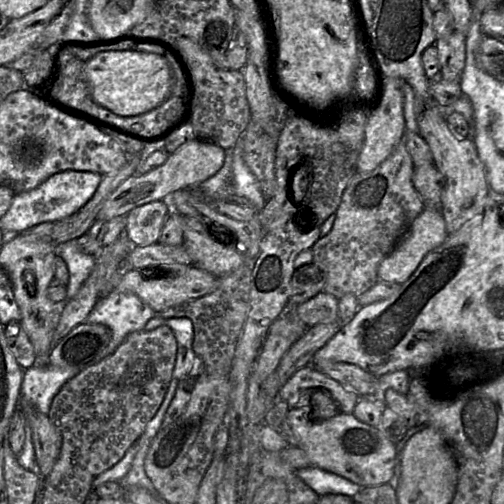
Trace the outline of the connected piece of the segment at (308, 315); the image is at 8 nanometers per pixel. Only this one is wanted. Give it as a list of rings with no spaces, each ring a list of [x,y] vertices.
[[[321,291],[313,298],[296,306],[296,312],[308,328],[329,323],[338,319],[338,298]]]

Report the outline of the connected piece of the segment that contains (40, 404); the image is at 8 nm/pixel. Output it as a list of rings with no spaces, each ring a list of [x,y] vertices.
[[[53,365],[26,369],[21,386],[21,402],[28,402],[42,414],[48,415],[53,399],[62,386],[82,370]]]

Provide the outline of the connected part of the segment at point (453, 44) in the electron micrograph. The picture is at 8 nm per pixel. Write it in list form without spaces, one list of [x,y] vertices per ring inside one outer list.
[[[453,30],[436,41],[439,53],[439,71],[436,80],[459,81],[466,64],[465,32]]]

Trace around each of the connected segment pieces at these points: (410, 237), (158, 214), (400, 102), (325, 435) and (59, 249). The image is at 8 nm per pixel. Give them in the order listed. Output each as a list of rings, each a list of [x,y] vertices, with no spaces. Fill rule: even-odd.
[[[425,206],[424,210],[412,221],[398,240],[394,250],[378,267],[379,282],[396,282],[403,284],[419,267],[428,252],[440,246],[448,233],[441,209]]]
[[[158,200],[138,206],[128,212],[126,232],[132,244],[148,246],[159,242],[170,211],[169,200]]]
[[[384,77],[384,92],[379,106],[368,113],[365,125],[363,148],[357,161],[357,173],[366,173],[379,166],[394,150],[406,131],[404,119],[404,95],[402,86],[405,81],[395,77]]]
[[[290,408],[288,419],[298,438],[298,446],[305,451],[312,466],[340,474],[362,488],[389,483],[393,477],[396,444],[378,427],[358,420],[353,413],[340,412],[333,418],[314,421],[302,408]]]
[[[73,239],[55,247],[55,253],[66,262],[69,271],[67,284],[67,300],[74,297],[95,266],[95,257],[84,253],[79,247],[78,240]]]

